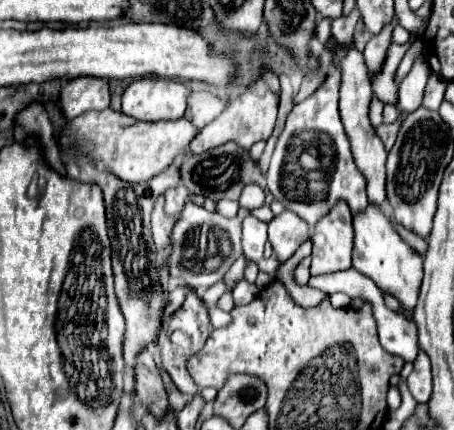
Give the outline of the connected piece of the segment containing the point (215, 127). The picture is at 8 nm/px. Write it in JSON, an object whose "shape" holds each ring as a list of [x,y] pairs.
{"shape":[[[248,88],[244,94],[240,94],[236,100],[232,100],[214,122],[204,126],[196,134],[196,138],[190,142],[190,150],[194,154],[202,154],[202,152],[206,152],[210,148],[226,144],[230,140],[238,142],[242,148],[248,150],[254,142],[270,138],[270,134],[274,130],[274,124],[276,124],[276,114],[278,114],[278,94],[268,90],[264,96],[258,96],[256,92],[252,92]]]}

